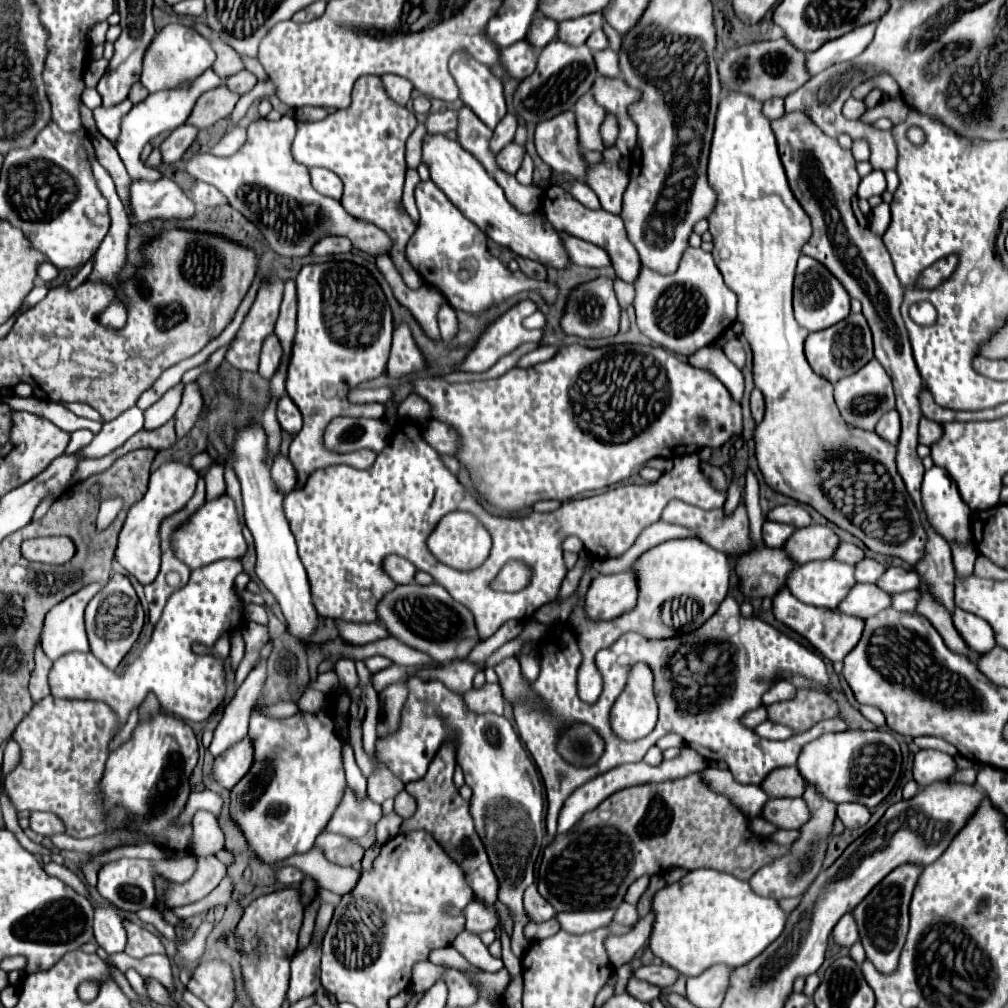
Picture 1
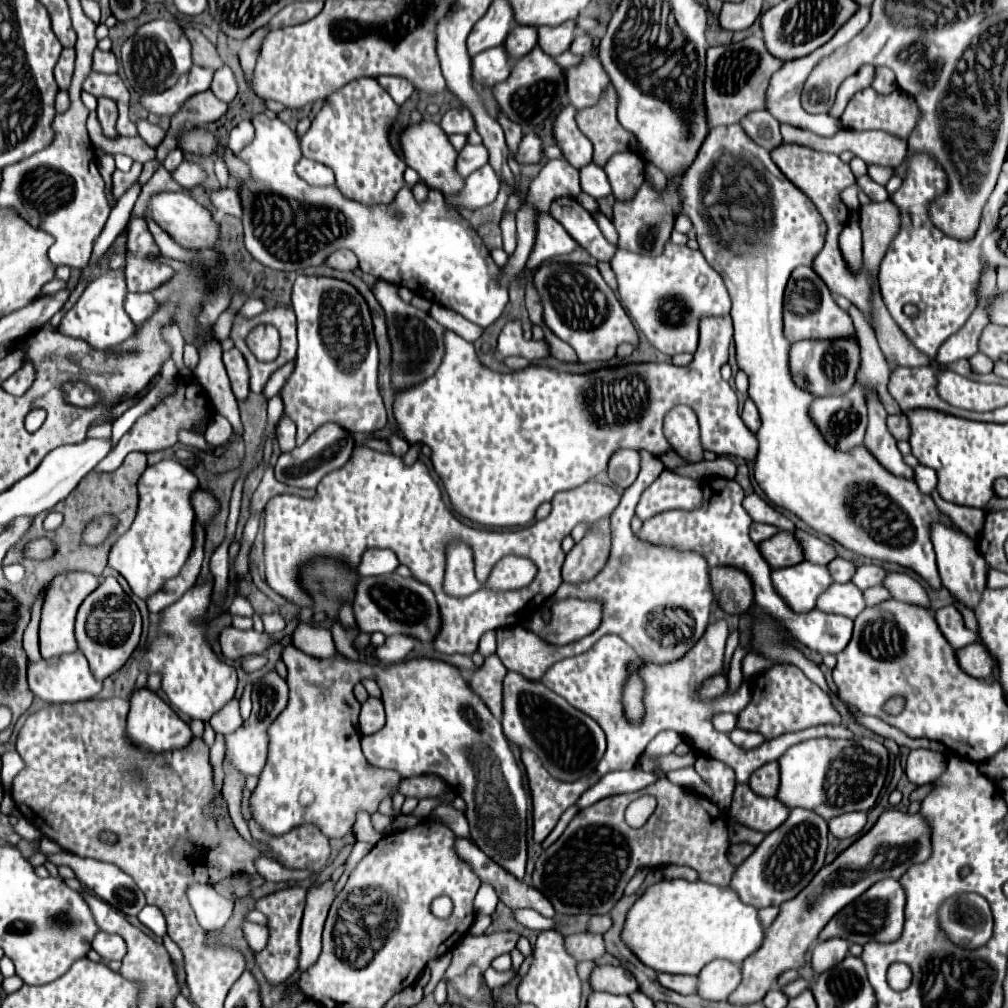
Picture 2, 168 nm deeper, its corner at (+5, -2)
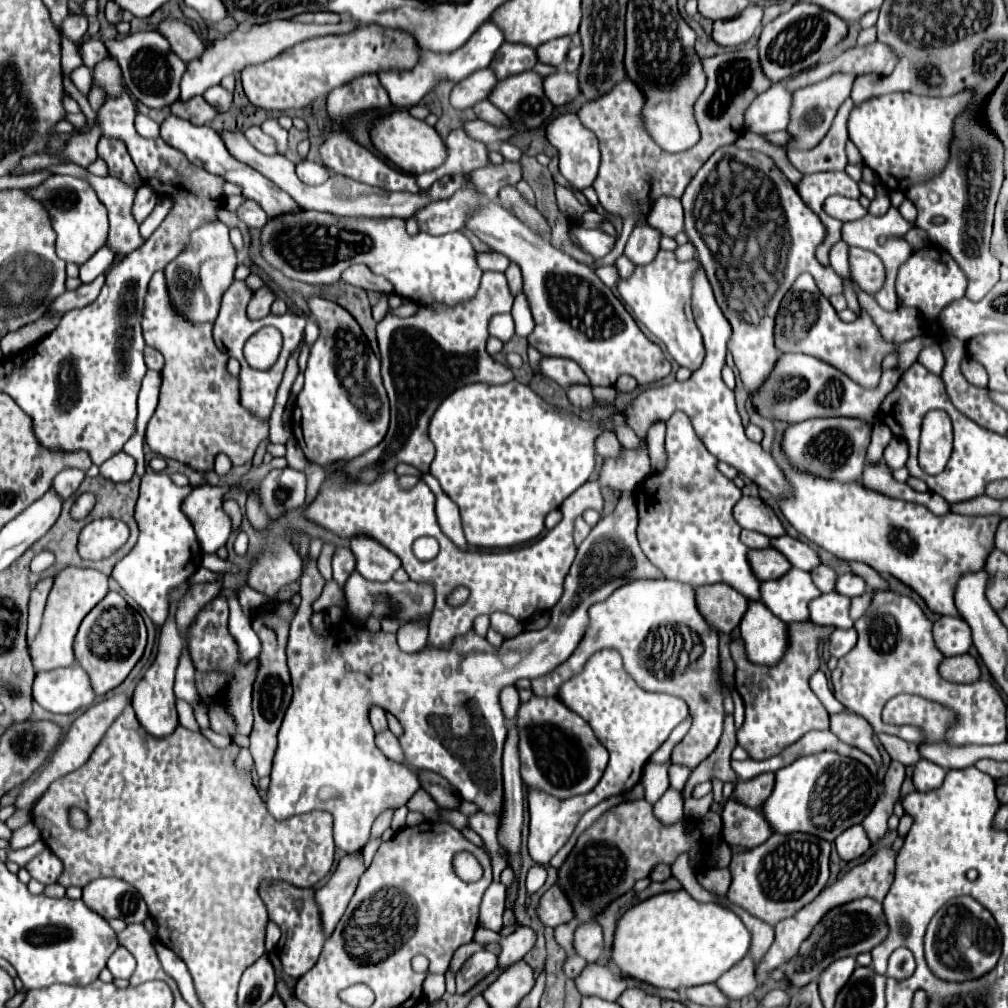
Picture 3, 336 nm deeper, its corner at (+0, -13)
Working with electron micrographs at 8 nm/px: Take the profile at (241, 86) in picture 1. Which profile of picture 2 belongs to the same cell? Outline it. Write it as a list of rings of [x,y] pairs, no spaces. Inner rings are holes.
[[[223,66],[215,72],[213,82],[211,82],[211,90],[215,92],[217,98],[221,98],[225,102],[231,102],[237,96],[237,82],[235,82],[235,76],[229,66]]]

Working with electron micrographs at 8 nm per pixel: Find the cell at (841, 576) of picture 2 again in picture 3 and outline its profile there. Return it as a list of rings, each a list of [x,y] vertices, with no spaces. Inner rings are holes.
[[[818,565],[818,567],[814,567],[814,569],[810,571],[810,575],[812,575],[812,581],[816,583],[816,587],[818,587],[822,593],[830,593],[830,591],[834,591],[836,573],[834,573],[830,567],[826,567],[826,565]]]

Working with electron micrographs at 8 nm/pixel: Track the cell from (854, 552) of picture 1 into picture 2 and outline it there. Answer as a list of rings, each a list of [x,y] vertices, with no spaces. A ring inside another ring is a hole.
[[[795,530],[795,532],[801,538],[805,560],[817,562],[817,564],[829,564],[831,560],[837,558],[837,552],[831,544],[825,544],[823,540],[819,540],[817,536],[811,536],[807,532],[801,532],[801,530]]]

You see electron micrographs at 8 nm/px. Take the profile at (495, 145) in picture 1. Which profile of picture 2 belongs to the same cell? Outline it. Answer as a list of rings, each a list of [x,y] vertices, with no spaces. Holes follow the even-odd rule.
[[[465,144],[465,148],[459,152],[459,158],[457,158],[457,170],[461,176],[469,176],[487,162],[489,162],[489,152],[483,144],[479,146]]]

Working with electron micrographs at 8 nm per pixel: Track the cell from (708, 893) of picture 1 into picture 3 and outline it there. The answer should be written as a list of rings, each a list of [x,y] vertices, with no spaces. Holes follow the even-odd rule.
[[[684,889],[680,891],[670,891],[670,893],[660,893],[660,895],[654,895],[646,901],[640,901],[636,905],[632,905],[616,923],[616,931],[614,931],[614,943],[612,943],[612,965],[620,969],[622,975],[626,977],[632,977],[632,979],[640,979],[652,987],[658,987],[658,989],[680,989],[680,987],[692,987],[692,985],[704,985],[704,983],[714,983],[724,971],[728,971],[732,965],[736,965],[746,953],[748,953],[748,947],[750,947],[750,933],[748,929],[744,927],[744,923],[740,921],[740,917],[736,913],[732,913],[730,909],[724,909],[720,907],[718,903],[698,903],[694,901]]]

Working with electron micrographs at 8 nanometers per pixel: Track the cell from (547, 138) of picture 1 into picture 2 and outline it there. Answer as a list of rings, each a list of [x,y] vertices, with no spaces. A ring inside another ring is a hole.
[[[529,132],[523,140],[521,140],[521,146],[519,146],[519,154],[515,156],[515,160],[519,164],[535,164],[535,162],[541,162],[545,158],[543,154],[543,142],[541,142],[541,136],[537,132]]]

